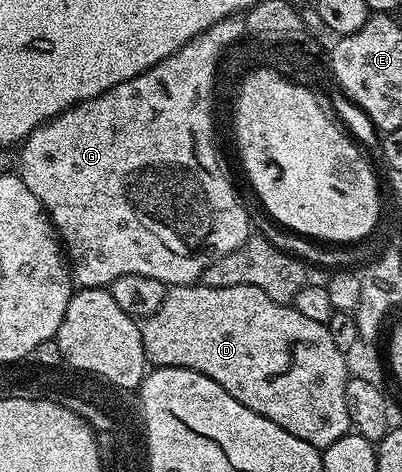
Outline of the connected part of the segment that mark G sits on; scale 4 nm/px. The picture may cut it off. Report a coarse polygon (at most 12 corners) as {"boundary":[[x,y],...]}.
{"boundary":[[237,16],[21,142],[83,289],[252,236],[214,138]]}

